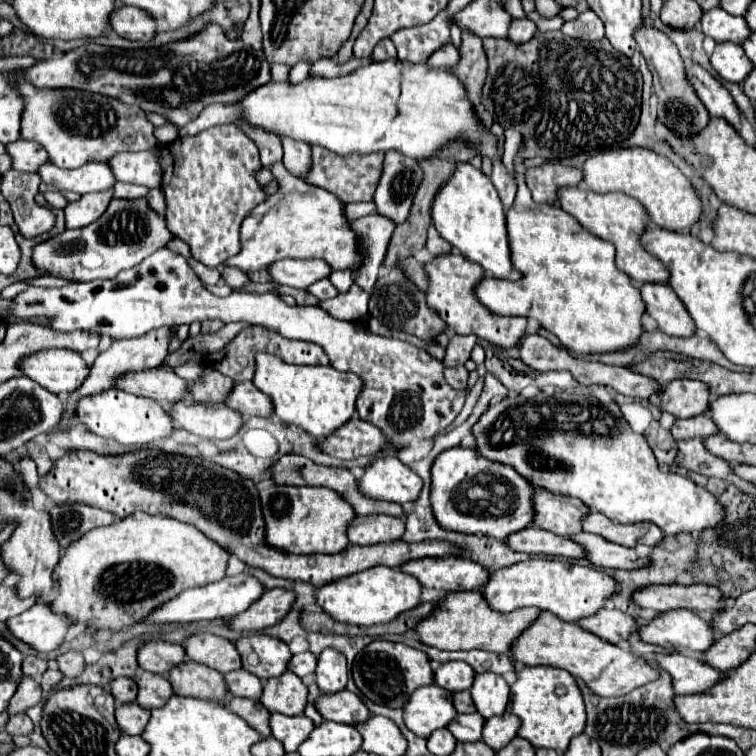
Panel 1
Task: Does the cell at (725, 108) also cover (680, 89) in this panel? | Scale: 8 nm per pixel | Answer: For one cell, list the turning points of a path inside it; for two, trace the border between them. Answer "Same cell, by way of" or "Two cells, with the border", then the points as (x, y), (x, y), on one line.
Two cells, with the border (685, 63), (686, 78), (696, 91), (696, 94), (702, 99), (704, 106), (711, 114), (711, 119)

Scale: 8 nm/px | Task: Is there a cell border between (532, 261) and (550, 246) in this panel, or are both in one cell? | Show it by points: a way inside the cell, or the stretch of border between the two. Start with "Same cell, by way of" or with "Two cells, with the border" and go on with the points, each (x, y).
Same cell, by way of (528, 258)

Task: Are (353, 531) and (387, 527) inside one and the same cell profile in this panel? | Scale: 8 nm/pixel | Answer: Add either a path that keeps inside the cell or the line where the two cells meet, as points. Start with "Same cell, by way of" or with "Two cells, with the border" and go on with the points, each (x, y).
Same cell, by way of (378, 524)

